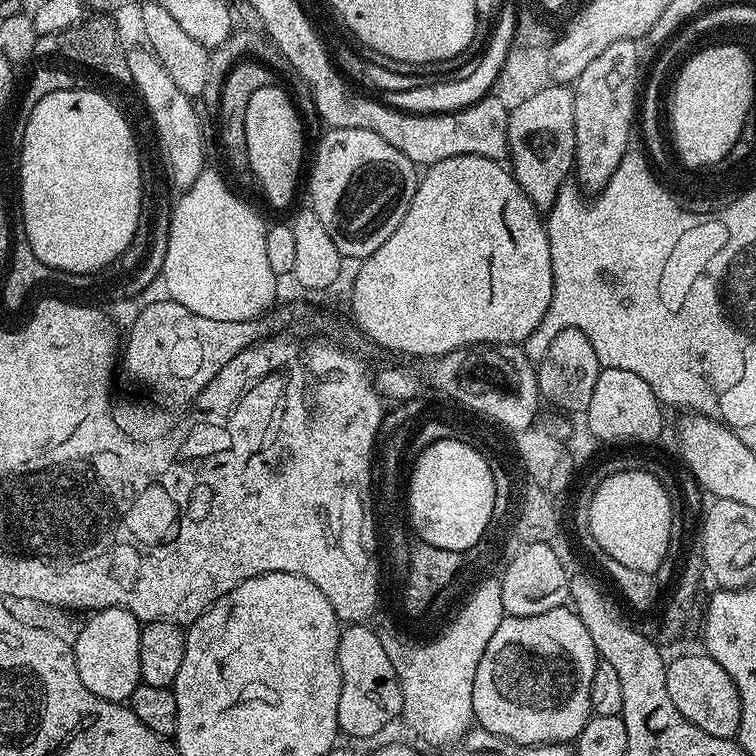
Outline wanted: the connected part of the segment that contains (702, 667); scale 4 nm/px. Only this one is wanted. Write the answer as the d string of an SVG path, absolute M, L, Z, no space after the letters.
M699 655L676 656L667 661L666 691L670 693L670 702L674 702L674 706L678 706L678 714L682 714L686 722L694 722L698 730L706 730L706 734L714 734L714 738L730 740L739 737L742 710L738 690L730 674L726 674L714 658Z

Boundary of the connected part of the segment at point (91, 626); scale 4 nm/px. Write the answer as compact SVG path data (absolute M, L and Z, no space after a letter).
M102 608L87 617L88 620L80 628L80 633L74 639L74 651L76 653L76 669L78 670L78 678L82 678L82 686L86 686L86 690L90 690L90 694L94 694L103 700L113 702L124 702L129 699L140 683L140 629L141 621L134 618L134 614L130 614L130 610L125 608Z

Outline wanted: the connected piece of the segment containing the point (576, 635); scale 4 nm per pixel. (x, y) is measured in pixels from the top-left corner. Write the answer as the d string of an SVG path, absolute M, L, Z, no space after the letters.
M561 606L533 616L505 615L486 645L472 683L472 715L479 727L509 744L568 744L593 715L590 682L598 663L594 638L571 607Z

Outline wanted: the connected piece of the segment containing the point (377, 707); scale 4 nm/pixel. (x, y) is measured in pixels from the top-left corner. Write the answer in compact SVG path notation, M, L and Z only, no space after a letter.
M367 623L348 624L338 642L338 666L342 678L342 694L338 698L338 726L343 735L376 736L392 719L402 713L400 680L386 658L380 641L381 633L367 628Z

